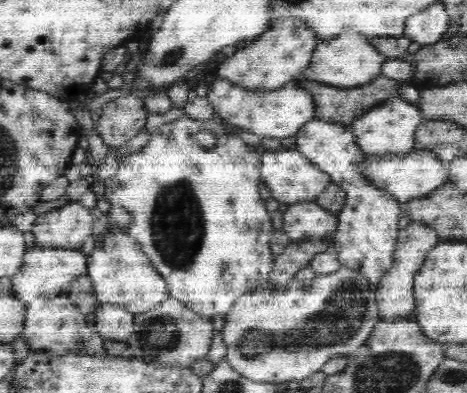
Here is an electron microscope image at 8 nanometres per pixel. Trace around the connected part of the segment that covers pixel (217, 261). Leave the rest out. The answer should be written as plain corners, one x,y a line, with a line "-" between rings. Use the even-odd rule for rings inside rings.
186,117
185,119
168,122
168,124
162,124
151,133
150,141
142,150
125,155
118,172
114,176
102,180
104,198
110,202
111,206
108,213
110,223
120,227
140,246
140,249
149,258
152,266
165,278
170,297
182,300
184,304
188,305
188,308
195,309
196,312
206,313
208,317
212,318
218,314
230,312
233,304
244,293
268,288
268,274
275,258
271,248
271,238
275,229
272,225
270,212
266,209
265,200
260,196
260,190
258,189
262,180
262,174
260,173
261,151
246,144
237,135
220,131
221,129
216,118
199,120
194,117
-
200,132
217,132
216,144
214,144
213,148
204,148
204,146
198,144
196,134

